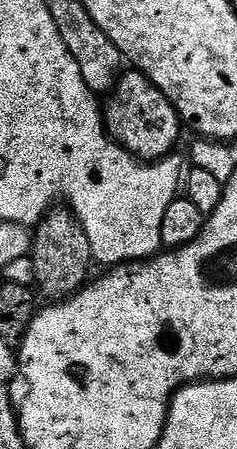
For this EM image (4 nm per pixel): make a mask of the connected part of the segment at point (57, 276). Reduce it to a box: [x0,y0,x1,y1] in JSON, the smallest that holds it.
[30,205,93,301]

